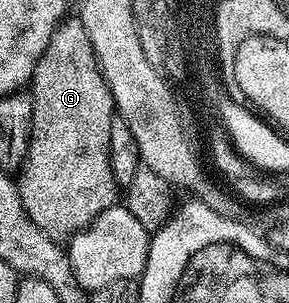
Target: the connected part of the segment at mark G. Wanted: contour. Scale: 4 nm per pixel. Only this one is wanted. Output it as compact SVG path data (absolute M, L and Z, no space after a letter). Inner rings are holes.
M64 18L55 27L53 34L49 38L49 44L45 46L45 50L33 70L29 81L29 91L31 93L31 140L27 143L27 157L23 160L22 168L18 169L17 172L19 197L31 221L37 226L41 226L41 230L45 230L45 234L49 234L54 240L63 242L74 236L76 232L89 227L105 209L112 207L116 203L115 192L117 193L117 185L109 166L111 121L116 119L117 116L115 100L111 97L111 91L103 80L103 76L99 73L99 64L95 61L95 52L92 50L91 43L89 42L89 34L78 18Z

